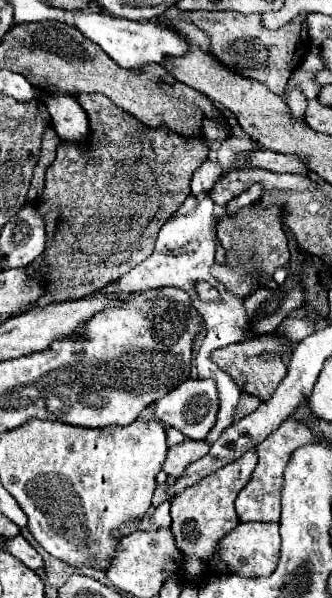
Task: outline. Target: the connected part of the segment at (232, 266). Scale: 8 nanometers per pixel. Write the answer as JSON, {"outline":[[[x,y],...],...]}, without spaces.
{"outline":[[[253,202],[245,208],[239,208],[237,212],[225,212],[217,220],[217,238],[221,246],[227,252],[227,266],[213,266],[213,276],[221,280],[231,292],[239,296],[249,296],[251,288],[259,288],[251,276],[253,272],[263,272],[271,276],[275,268],[285,266],[289,262],[289,244],[287,236],[281,228],[281,212],[277,208],[261,208],[261,204]]]}

